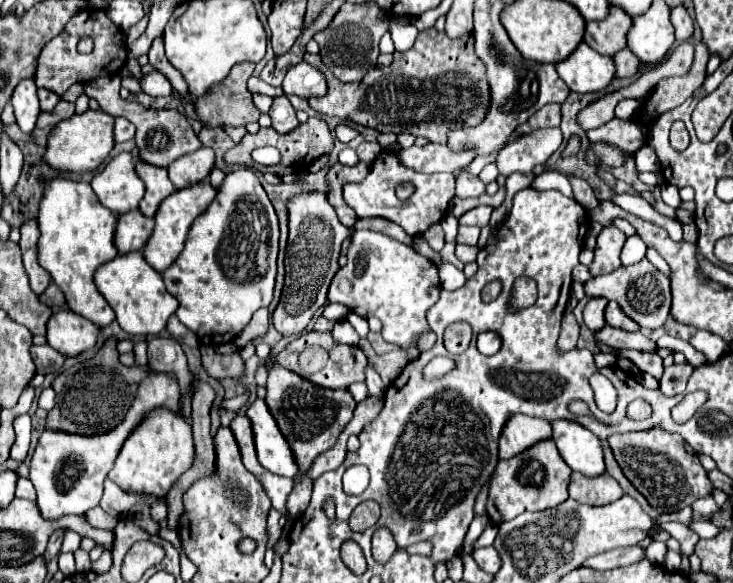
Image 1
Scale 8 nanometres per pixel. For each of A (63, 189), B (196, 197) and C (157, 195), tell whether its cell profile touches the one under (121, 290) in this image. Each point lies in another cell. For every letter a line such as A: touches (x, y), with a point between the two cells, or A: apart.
A: touches (99, 290)
B: touches (150, 264)
C: apart

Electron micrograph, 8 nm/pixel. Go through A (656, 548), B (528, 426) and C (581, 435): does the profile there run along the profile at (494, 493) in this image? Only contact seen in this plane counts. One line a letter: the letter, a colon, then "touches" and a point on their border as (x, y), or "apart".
A: apart
B: touches (525, 449)
C: touches (561, 456)

